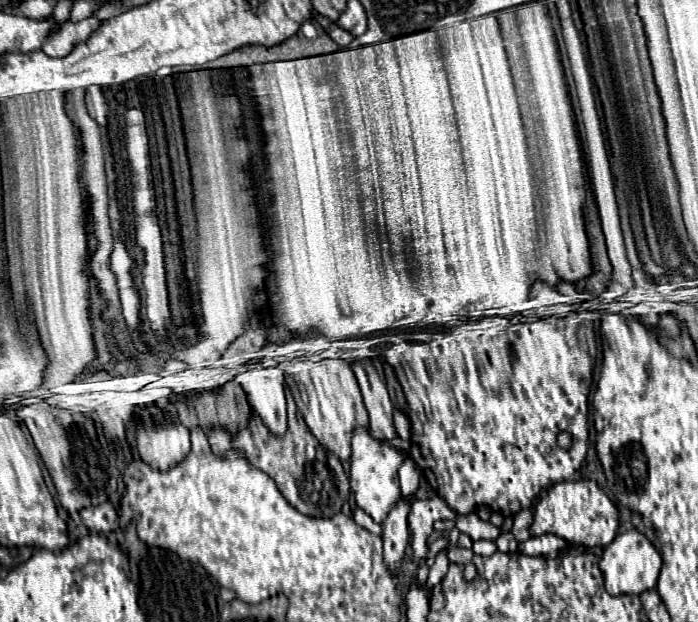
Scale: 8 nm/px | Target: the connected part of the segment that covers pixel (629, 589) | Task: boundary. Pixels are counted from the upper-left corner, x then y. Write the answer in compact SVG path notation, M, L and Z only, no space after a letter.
M627 530L619 534L609 546L605 546L601 556L601 572L605 576L605 588L609 594L643 594L657 584L657 576L661 570L661 554L655 550L655 546L639 532L639 530Z

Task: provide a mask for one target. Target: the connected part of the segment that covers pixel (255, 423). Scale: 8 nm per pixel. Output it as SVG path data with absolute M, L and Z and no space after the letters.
M289 396L289 428L283 436L275 436L269 432L269 428L261 420L251 420L251 424L245 430L239 430L235 436L227 434L221 428L213 428L209 432L211 448L215 454L225 454L229 448L239 448L245 452L247 460L267 472L279 486L281 494L287 498L287 502L297 508L301 514L307 516L333 516L341 510L343 500L349 492L349 482L343 470L329 470L327 456L317 438L307 428L301 412L295 406L295 400Z

